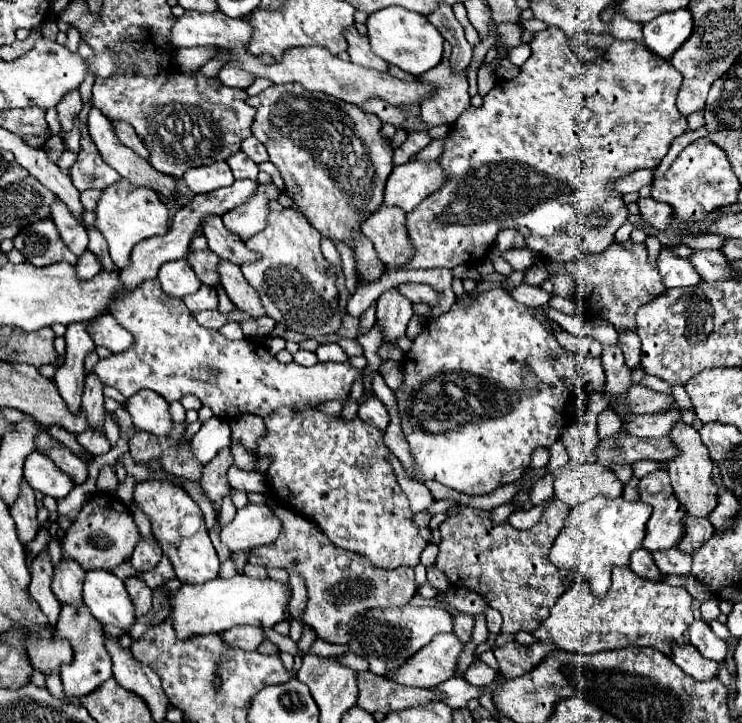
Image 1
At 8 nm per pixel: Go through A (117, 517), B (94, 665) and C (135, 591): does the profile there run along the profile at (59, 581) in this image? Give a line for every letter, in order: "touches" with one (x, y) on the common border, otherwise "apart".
A: touches (77, 561)
B: touches (72, 606)
C: apart

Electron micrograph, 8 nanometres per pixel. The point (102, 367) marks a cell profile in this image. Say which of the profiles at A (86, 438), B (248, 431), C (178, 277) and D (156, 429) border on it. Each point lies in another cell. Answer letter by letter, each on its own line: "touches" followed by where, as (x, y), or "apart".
A: apart
B: touches (251, 413)
C: touches (167, 292)
D: touches (153, 391)

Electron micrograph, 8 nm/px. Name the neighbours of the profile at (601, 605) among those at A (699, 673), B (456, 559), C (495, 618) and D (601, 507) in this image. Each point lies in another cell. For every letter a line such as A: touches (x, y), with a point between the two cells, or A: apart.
A: touches (678, 644)
B: touches (552, 606)
C: apart
D: touches (608, 587)

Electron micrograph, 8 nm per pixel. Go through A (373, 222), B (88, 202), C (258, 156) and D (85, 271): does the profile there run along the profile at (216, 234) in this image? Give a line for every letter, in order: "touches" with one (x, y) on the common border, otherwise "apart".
A: apart
B: apart
C: apart
D: apart

